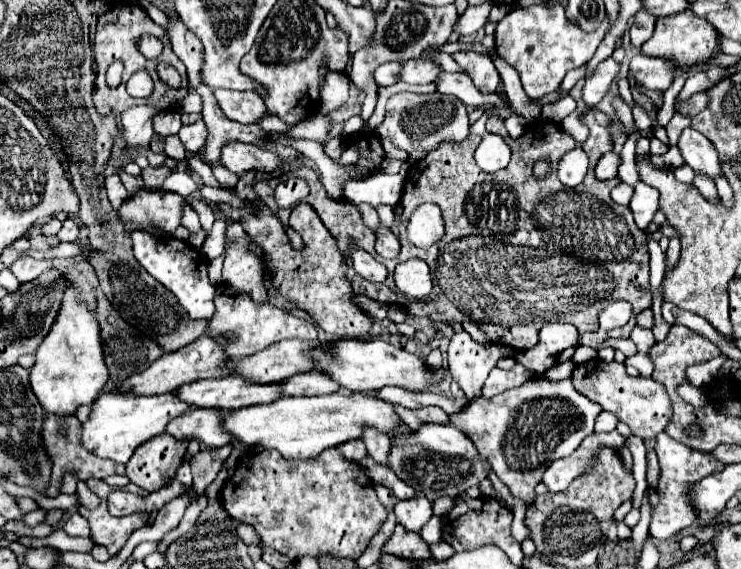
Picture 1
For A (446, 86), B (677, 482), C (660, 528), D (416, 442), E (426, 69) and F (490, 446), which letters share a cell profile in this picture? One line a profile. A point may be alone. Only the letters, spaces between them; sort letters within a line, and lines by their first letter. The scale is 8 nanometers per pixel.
A
B C
D
E
F

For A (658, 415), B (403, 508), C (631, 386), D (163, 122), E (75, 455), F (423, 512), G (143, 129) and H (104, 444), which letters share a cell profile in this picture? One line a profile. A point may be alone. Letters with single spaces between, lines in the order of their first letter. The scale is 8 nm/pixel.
A C
B F
D
E
G
H

